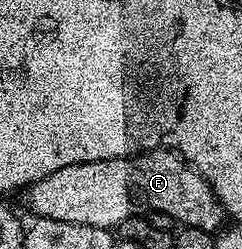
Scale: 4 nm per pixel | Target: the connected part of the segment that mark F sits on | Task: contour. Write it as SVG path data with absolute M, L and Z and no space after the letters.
M168 148L141 152L130 158L94 160L93 162L70 164L66 168L58 168L58 172L50 172L50 176L42 176L42 180L33 182L23 191L22 197L28 201L28 206L33 210L33 215L36 218L49 218L50 220L93 226L103 230L118 228L122 224L122 220L127 218L147 216L151 210L170 212L170 216L174 216L177 224L213 232L219 231L226 222L224 208L216 198L212 185L197 170L192 169L179 153Z

